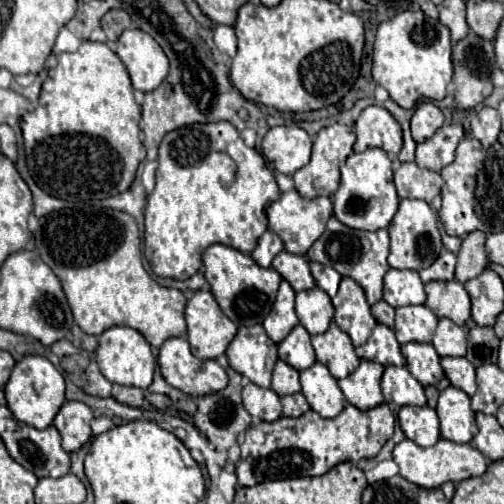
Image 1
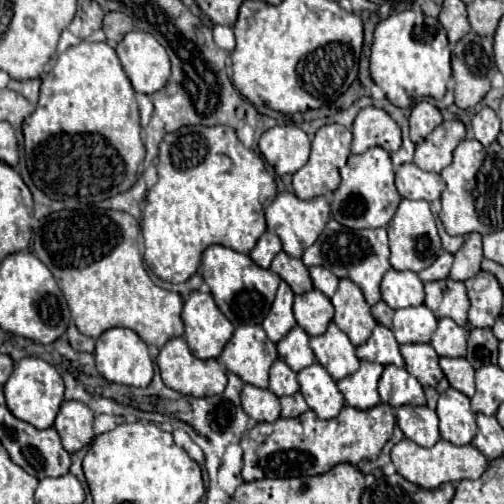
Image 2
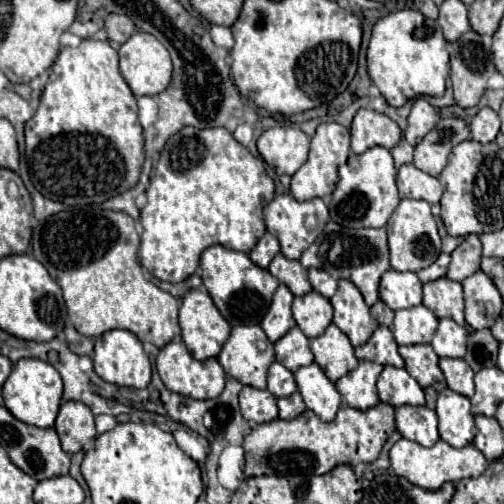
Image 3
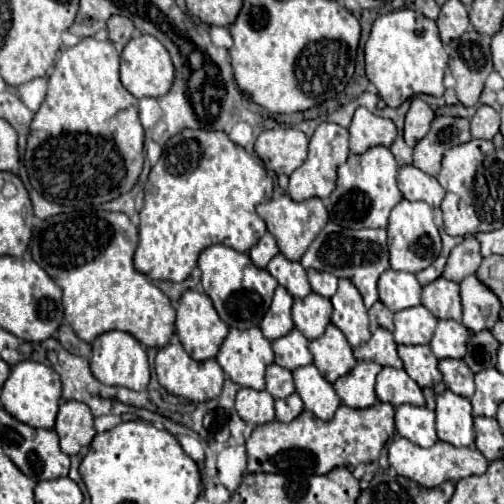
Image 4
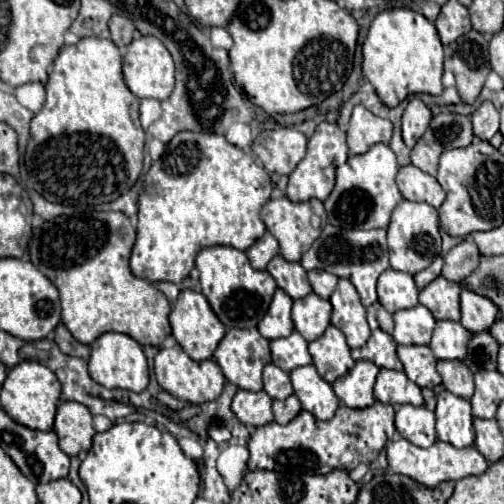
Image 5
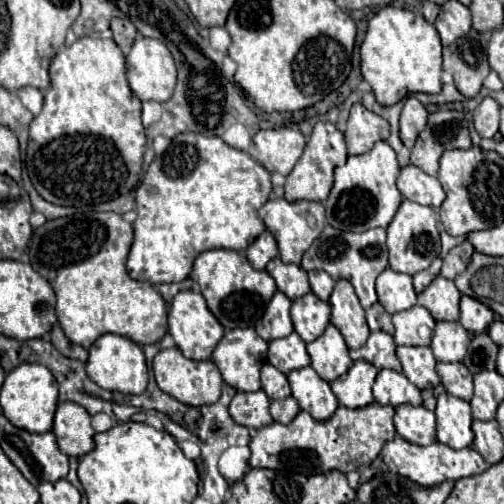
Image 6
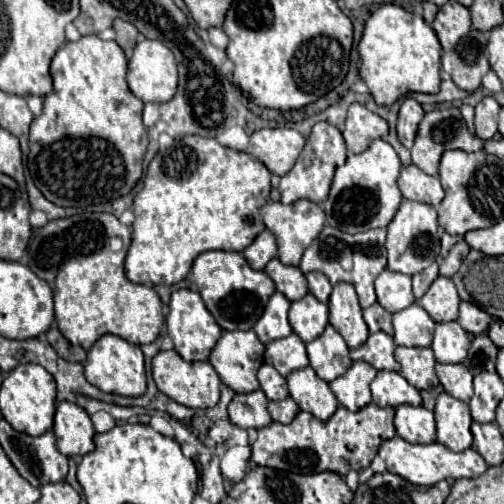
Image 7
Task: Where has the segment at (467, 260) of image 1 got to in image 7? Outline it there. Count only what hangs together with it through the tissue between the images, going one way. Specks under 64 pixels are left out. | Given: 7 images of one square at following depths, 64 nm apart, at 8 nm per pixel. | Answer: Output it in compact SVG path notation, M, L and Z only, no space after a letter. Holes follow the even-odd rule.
M464 242L456 244L456 246L448 252L448 256L440 262L440 276L446 276L446 278L454 276L454 274L460 270L462 260L468 256L468 250L470 250L470 248L468 248Z

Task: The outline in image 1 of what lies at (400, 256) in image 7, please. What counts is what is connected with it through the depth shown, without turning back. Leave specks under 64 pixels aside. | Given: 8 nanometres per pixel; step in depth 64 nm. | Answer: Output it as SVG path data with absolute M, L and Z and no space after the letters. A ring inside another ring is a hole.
M400 200L400 208L398 208L396 216L392 218L392 222L388 226L388 232L390 232L388 264L392 268L398 268L398 270L428 268L442 250L442 240L440 240L440 230L438 230L438 216L430 208L430 204L424 202L424 200Z

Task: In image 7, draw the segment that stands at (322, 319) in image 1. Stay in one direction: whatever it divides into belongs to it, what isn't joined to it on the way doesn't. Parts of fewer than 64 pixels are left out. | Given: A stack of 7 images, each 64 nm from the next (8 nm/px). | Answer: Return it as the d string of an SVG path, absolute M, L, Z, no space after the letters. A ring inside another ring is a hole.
M306 294L304 298L292 302L288 320L302 342L312 342L328 326L328 306L316 300L312 294Z

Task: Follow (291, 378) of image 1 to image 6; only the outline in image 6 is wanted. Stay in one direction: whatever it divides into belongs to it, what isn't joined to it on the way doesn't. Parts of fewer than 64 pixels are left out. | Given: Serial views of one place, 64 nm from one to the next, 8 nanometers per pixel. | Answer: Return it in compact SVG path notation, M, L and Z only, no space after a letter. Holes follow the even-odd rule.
M272 364L262 366L262 390L268 394L270 400L284 400L290 396L290 384L286 374L276 370Z

